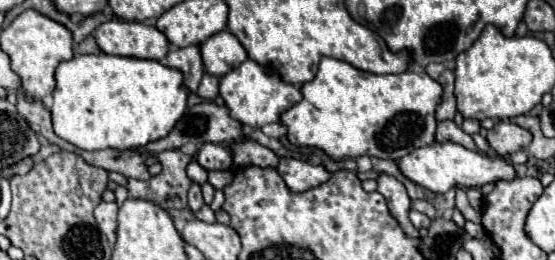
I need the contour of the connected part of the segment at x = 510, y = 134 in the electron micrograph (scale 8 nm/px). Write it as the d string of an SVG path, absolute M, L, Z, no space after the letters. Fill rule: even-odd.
M500 120L500 122L496 122L496 126L492 130L488 130L486 140L500 158L508 158L512 152L526 150L532 140L532 134L528 130L516 126L514 122Z

